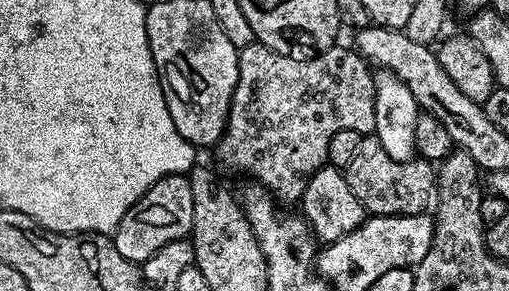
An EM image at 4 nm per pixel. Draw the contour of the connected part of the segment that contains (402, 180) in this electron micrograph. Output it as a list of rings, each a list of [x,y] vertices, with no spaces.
[[[376,134],[363,135],[359,146],[355,148],[355,157],[351,157],[351,165],[343,169],[347,185],[351,185],[351,193],[365,206],[370,216],[374,215],[419,215],[430,206],[435,195],[435,167],[432,162],[420,157],[407,161],[395,161],[387,157],[381,148]]]

